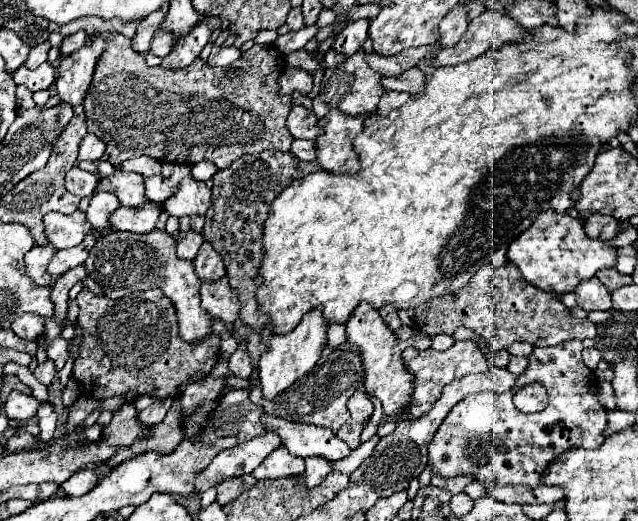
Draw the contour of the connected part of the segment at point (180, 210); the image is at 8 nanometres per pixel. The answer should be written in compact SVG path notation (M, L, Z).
M184 178L178 186L178 190L164 202L164 210L170 216L182 218L182 216L194 216L194 214L206 214L212 206L212 190L204 184L190 178Z

